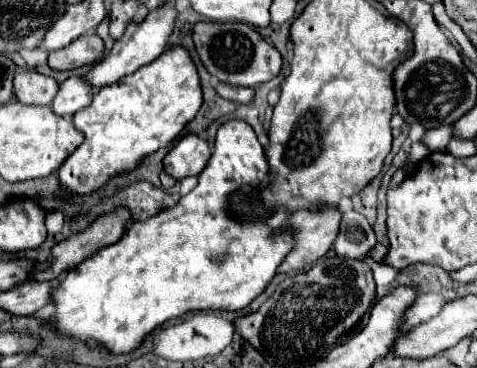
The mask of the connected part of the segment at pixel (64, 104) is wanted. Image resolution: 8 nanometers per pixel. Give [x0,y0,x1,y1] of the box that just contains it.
[52,75,94,115]

